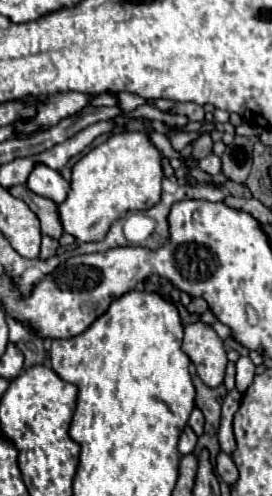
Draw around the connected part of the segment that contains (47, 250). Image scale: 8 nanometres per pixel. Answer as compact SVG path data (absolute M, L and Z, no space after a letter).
M44 235L44 237L42 237L42 251L40 251L42 261L50 259L50 257L56 253L56 249L58 249L58 247L60 247L60 241L58 241L58 239L52 239L52 237Z

